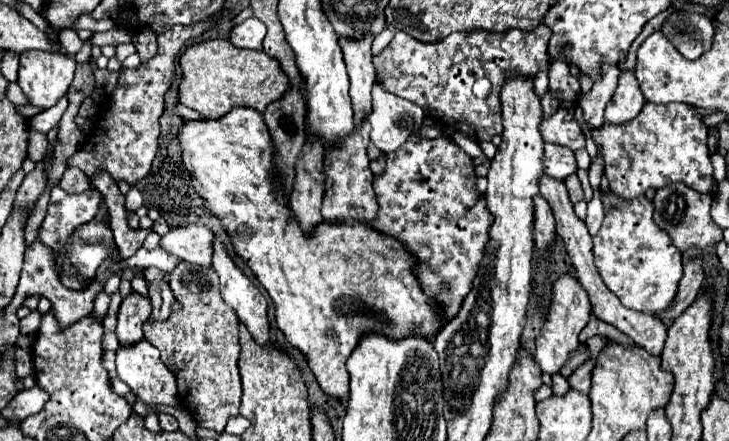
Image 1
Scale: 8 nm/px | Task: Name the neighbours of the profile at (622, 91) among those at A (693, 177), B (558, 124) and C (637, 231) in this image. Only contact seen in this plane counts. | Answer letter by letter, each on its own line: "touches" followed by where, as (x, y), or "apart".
A: touches (628, 120)
B: apart
C: apart

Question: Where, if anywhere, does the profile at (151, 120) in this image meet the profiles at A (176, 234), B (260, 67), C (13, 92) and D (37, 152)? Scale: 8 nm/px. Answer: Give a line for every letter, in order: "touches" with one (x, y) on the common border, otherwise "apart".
A: apart
B: touches (181, 51)
C: apart
D: apart

